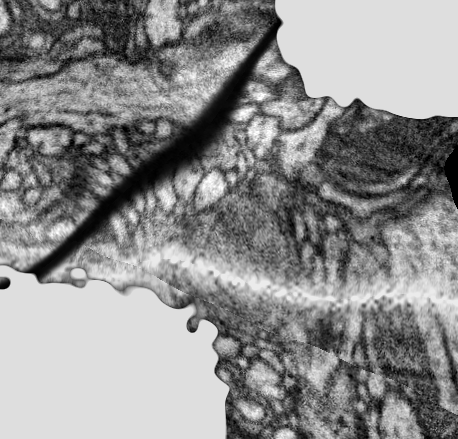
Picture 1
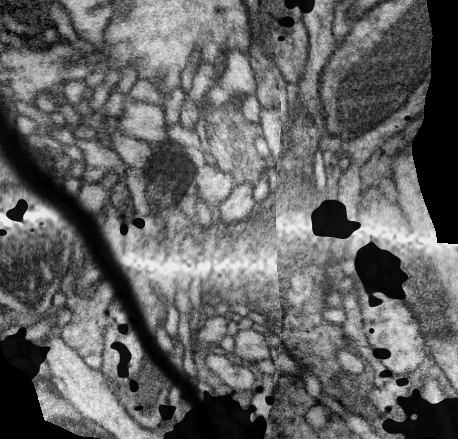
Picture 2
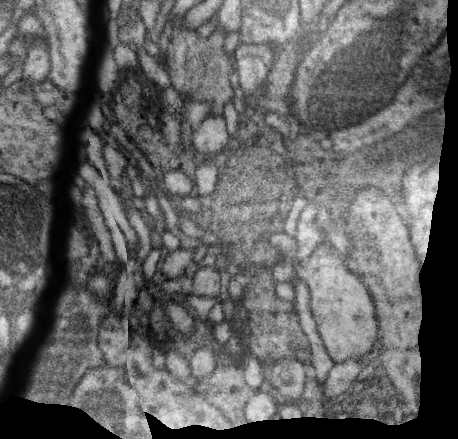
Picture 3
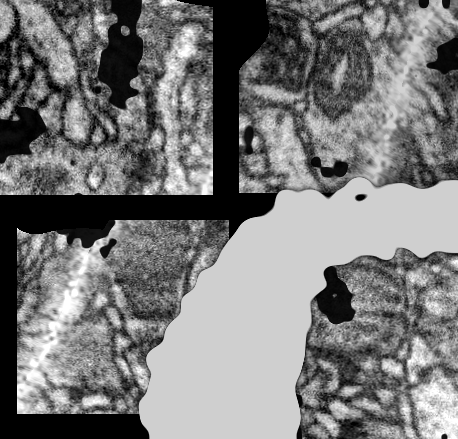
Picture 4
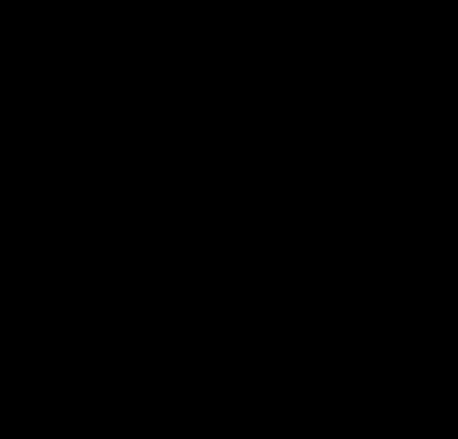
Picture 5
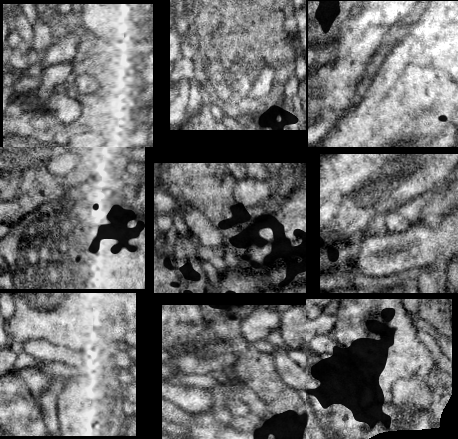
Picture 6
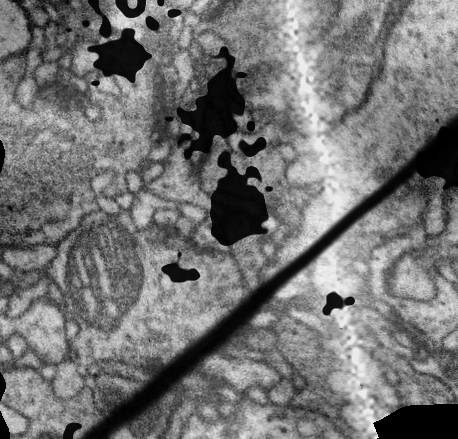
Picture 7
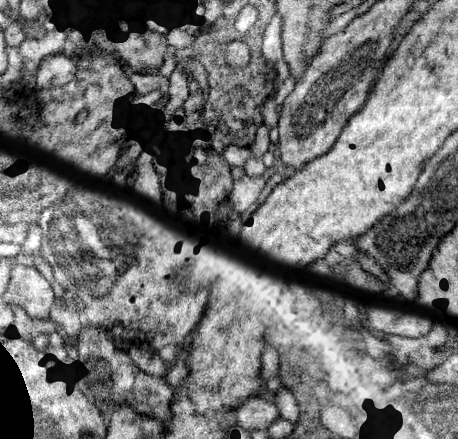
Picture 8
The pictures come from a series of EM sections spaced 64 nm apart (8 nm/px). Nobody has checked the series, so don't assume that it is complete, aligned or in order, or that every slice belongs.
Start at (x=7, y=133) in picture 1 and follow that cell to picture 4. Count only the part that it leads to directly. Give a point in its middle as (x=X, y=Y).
(x=49, y=116)

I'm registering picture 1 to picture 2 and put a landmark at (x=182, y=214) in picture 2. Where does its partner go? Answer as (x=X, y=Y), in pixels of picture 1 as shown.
(x=158, y=195)

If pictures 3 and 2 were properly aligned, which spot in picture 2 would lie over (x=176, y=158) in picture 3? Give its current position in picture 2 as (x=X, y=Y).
(x=199, y=220)

